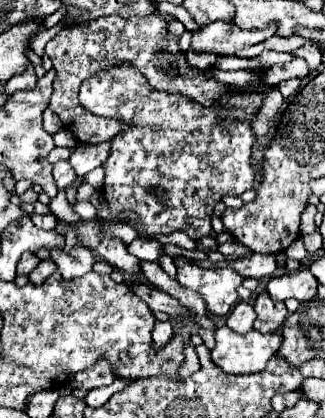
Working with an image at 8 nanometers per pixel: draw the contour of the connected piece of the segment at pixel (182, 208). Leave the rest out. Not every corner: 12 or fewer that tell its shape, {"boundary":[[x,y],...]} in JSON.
{"boundary":[[129,64],[79,104],[131,124],[101,192],[155,240],[211,236],[223,196],[257,188],[251,124],[275,86],[207,108]]}

